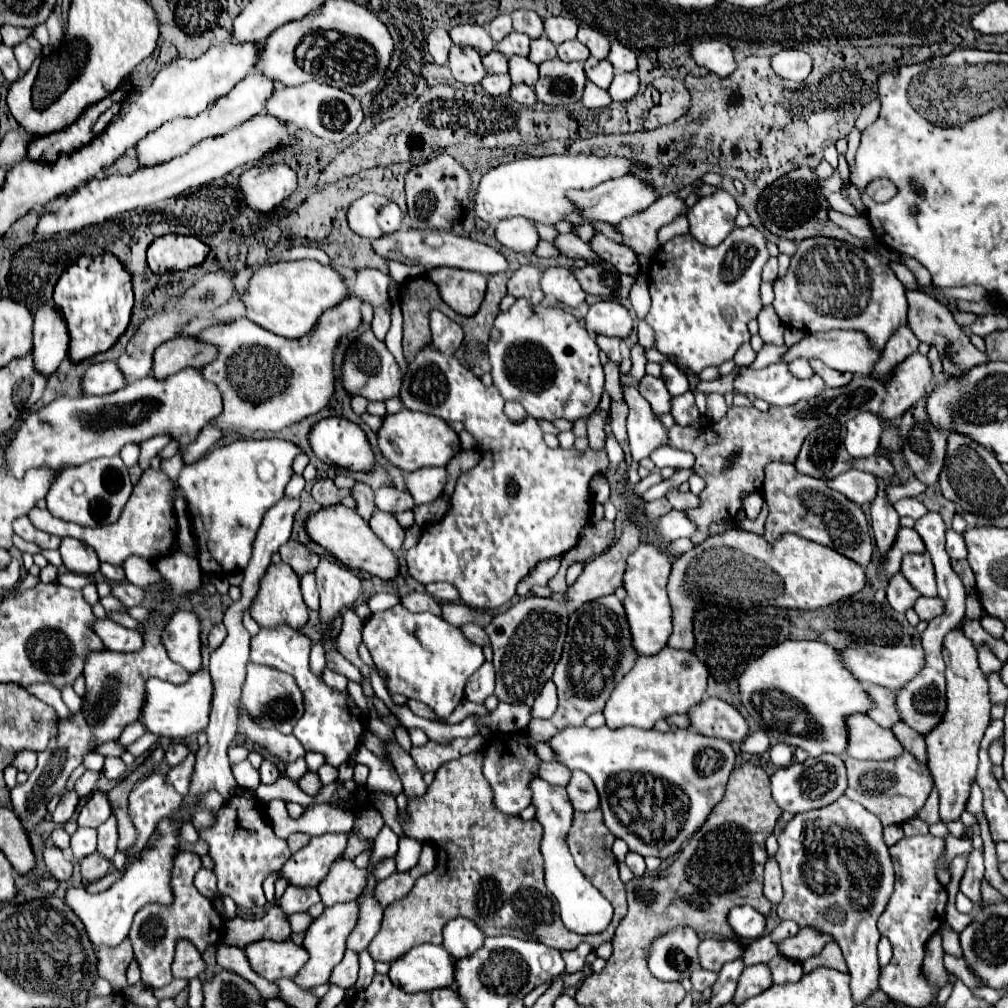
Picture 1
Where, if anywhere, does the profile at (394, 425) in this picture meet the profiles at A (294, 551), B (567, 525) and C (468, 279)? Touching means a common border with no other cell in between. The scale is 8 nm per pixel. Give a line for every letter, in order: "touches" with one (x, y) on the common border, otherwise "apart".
A: apart
B: touches (427, 413)
C: apart

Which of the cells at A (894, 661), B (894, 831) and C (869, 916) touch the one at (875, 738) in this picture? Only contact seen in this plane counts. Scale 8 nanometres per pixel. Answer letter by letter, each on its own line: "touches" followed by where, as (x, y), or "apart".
A: apart
B: apart
C: apart

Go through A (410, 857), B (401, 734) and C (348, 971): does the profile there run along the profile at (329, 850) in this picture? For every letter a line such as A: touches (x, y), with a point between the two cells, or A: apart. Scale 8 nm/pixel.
A: apart
B: apart
C: apart

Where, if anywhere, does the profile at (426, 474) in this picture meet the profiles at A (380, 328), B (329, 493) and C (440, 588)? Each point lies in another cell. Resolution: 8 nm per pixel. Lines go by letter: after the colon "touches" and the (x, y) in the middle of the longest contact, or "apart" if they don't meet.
A: apart
B: apart
C: apart

